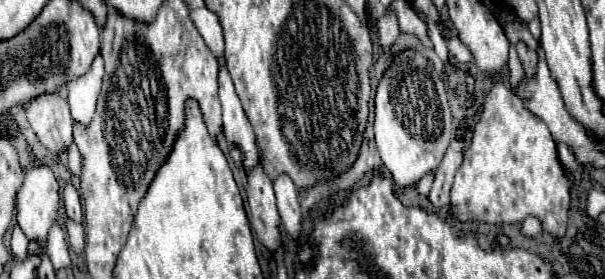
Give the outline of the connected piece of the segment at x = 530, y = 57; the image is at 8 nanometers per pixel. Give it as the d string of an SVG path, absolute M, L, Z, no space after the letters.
M516 44L516 50L518 50L518 56L520 56L520 62L524 66L524 72L526 76L532 76L536 72L536 62L538 62L538 56L536 52L532 52L526 44Z

